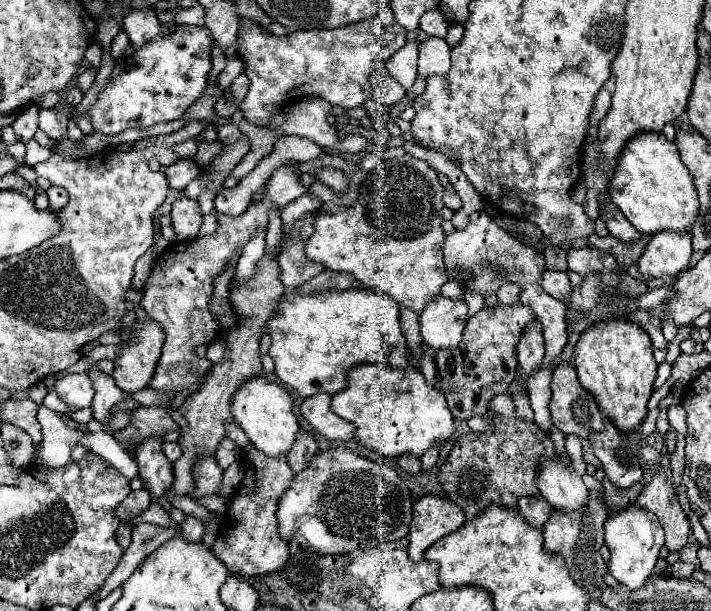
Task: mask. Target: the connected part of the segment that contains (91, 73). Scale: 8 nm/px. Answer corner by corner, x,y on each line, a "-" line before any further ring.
88,67
86,71
82,71
78,77
76,77
76,87
80,87
80,91
86,91
92,83
94,83
94,77
96,77
96,71
92,67

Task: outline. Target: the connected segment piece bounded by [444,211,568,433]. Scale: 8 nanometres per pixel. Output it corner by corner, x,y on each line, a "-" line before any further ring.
480,211
480,217
474,223
468,223
462,231
452,231
444,239
444,263
450,281
458,281
466,291
480,293
482,297
496,293
504,283
516,283
520,287
520,303
532,307
536,319
542,323
545,343
544,365
538,375
534,375
534,383
530,383
530,405
534,409
534,423
550,433
552,419
548,411
550,401
550,363
560,355
564,345
568,342
568,333
564,315
564,303
556,301
542,289
542,273
546,271
544,255
534,247
522,245
512,235
496,225
496,221
486,213

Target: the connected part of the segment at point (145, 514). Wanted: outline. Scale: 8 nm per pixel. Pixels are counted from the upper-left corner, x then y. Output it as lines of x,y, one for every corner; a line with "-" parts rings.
150,503
139,516
132,519
129,524
134,527
140,523
156,523
156,525
164,525
164,527
178,527
168,513
162,509
160,503

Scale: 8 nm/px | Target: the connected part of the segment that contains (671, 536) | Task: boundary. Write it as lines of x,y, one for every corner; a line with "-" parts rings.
658,473
652,477
652,481
644,487
644,491
640,493
634,505
656,513
666,533
664,547
668,547
670,553
686,547
688,535
690,535
690,523
678,503
676,491
670,487
664,473

